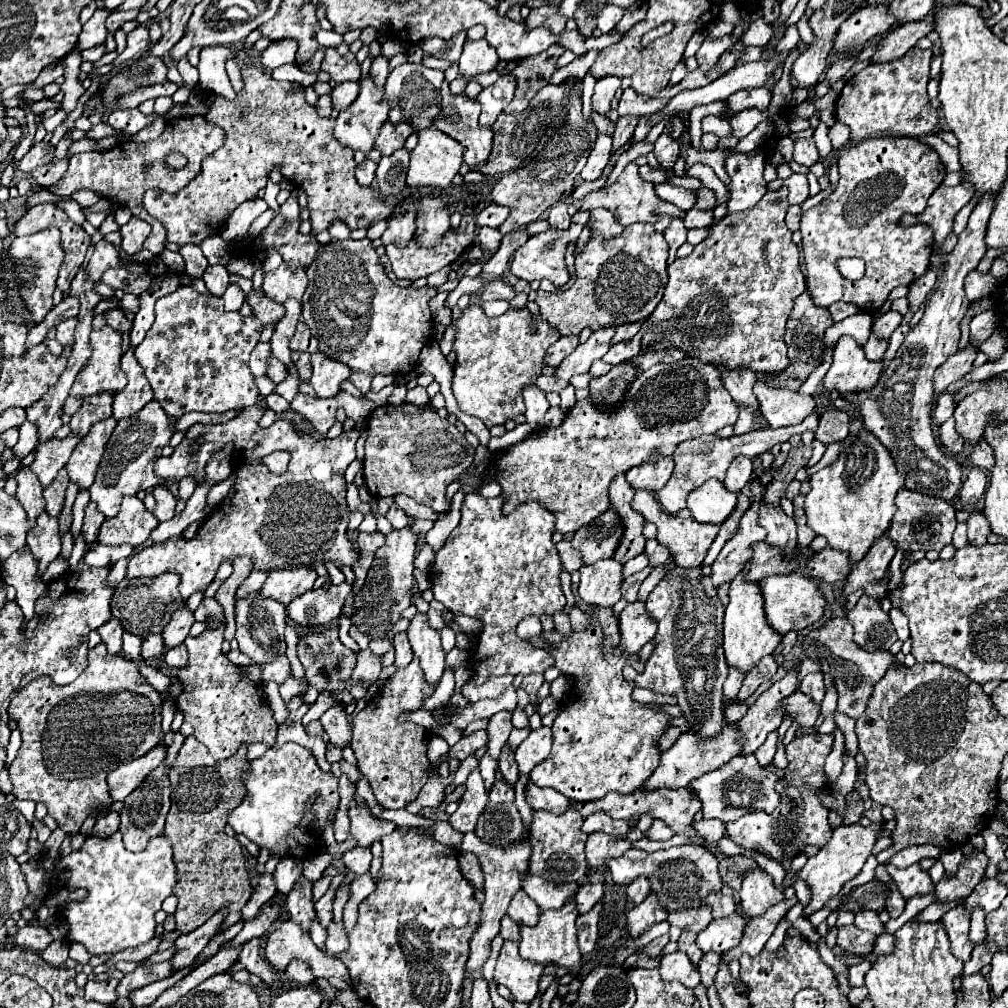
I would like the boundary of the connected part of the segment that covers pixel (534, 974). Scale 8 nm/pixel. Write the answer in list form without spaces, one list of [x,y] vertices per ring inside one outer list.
[[[504,941],[500,951],[494,979],[498,985],[506,985],[516,999],[534,997],[536,983],[542,977],[546,965],[538,965],[534,961],[526,961],[518,953],[516,941]]]

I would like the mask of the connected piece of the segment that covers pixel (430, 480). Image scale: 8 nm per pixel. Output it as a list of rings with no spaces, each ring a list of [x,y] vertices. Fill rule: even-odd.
[[[404,403],[376,407],[366,419],[366,433],[364,481],[370,495],[394,497],[404,493],[416,503],[428,505],[438,513],[446,513],[450,509],[446,487],[472,465],[476,451],[468,445],[456,425],[440,419],[436,409],[430,405],[416,407]],[[420,439],[428,439],[428,443],[420,445]]]

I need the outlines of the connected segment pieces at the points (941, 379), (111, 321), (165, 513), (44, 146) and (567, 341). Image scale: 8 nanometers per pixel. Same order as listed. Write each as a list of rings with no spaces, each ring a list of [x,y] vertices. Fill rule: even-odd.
[[[968,343],[962,351],[948,357],[946,363],[942,363],[934,373],[934,397],[938,393],[942,393],[950,383],[954,383],[962,375],[966,375],[972,369],[972,363],[974,363],[976,355],[978,355],[978,347]]]
[[[122,309],[106,311],[106,321],[114,331],[122,333],[122,351],[128,351],[128,347],[130,347],[130,335],[128,333],[132,329],[132,323],[124,317],[124,311]]]
[[[156,487],[154,491],[152,491],[152,495],[154,495],[154,499],[156,499],[156,507],[154,507],[154,517],[158,519],[158,521],[166,521],[166,519],[170,519],[170,517],[174,517],[174,505],[176,505],[176,501],[174,501],[174,497],[170,495],[170,491],[166,491],[164,487]]]
[[[40,141],[40,143],[34,143],[32,149],[18,161],[18,169],[24,173],[30,173],[34,167],[46,165],[52,159],[54,159],[54,145]]]
[[[576,335],[560,337],[560,339],[558,339],[554,345],[550,345],[550,349],[546,351],[544,363],[550,365],[550,367],[558,367],[576,347],[578,347],[578,337],[576,337]]]

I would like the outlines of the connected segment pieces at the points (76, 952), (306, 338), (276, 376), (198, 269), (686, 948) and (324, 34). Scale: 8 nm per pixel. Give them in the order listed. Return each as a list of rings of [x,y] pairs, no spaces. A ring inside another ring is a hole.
[[[71,943],[69,946],[69,958],[81,965],[86,965],[89,963],[91,955],[86,951],[86,948],[82,944]]]
[[[302,321],[298,323],[298,329],[290,341],[290,349],[292,351],[306,351],[306,353],[314,353],[318,349],[318,341],[316,341],[316,337],[312,337],[306,323],[302,323]]]
[[[270,357],[266,377],[268,377],[268,379],[272,379],[274,383],[280,383],[280,381],[284,381],[284,377],[286,377],[286,367],[284,367],[276,357]]]
[[[186,244],[180,247],[180,255],[184,257],[184,273],[190,279],[200,279],[208,267],[208,260],[204,256],[200,247],[194,244]]]
[[[682,931],[680,939],[678,939],[678,949],[684,951],[684,953],[690,957],[690,961],[692,961],[694,965],[698,965],[700,957],[702,957],[702,951],[700,951],[698,945],[696,945],[696,935],[694,935],[694,933]]]
[[[320,29],[316,35],[316,41],[320,47],[336,47],[342,41],[342,35],[338,35],[334,31],[322,31]]]

